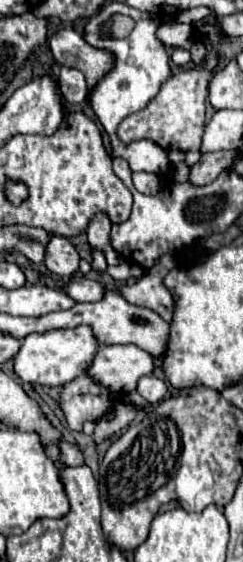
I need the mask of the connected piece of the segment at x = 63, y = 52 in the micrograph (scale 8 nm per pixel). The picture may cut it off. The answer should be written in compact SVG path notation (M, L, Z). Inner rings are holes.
M60 29L48 39L54 59L64 67L74 67L84 73L88 83L88 99L102 77L114 67L116 57L108 49L96 49L84 41L74 29Z

